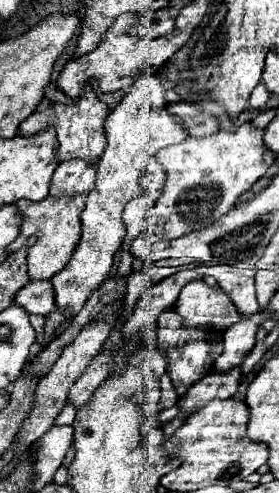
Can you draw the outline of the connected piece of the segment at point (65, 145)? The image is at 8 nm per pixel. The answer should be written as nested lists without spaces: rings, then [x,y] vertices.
[[[92,87],[86,89],[86,93],[82,93],[72,105],[52,105],[48,111],[40,111],[40,113],[32,113],[26,121],[22,121],[20,125],[20,135],[24,137],[32,137],[40,131],[44,131],[46,127],[54,127],[56,135],[58,135],[58,157],[60,161],[68,161],[68,159],[82,159],[88,163],[96,163],[106,147],[106,137],[102,131],[104,119],[108,115],[108,105],[102,103],[96,93],[92,91]]]

